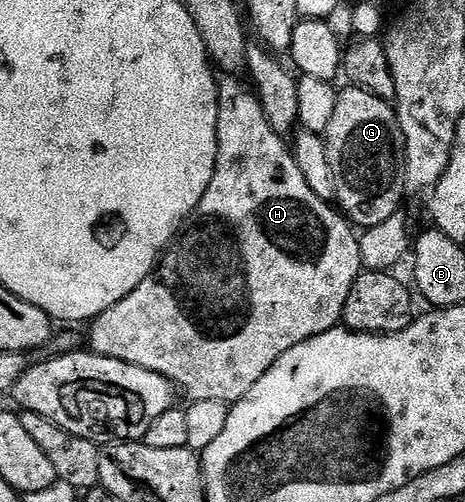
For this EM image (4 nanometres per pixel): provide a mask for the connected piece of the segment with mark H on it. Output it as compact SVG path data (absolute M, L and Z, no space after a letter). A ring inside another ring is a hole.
M223 76L218 79L219 84L219 107L217 108L217 160L215 161L215 171L213 180L209 180L209 188L205 188L205 196L197 204L194 217L186 223L185 229L172 241L171 245L163 251L156 267L151 271L125 300L113 304L105 312L101 312L90 323L91 346L90 353L100 354L113 360L128 362L134 366L145 368L149 372L155 372L165 377L174 384L180 391L188 394L188 399L200 402L201 400L221 400L228 404L240 402L273 368L273 364L289 348L297 348L305 340L313 336L321 336L325 332L336 329L340 325L345 300L349 300L349 292L353 284L359 278L364 269L359 238L353 229L352 223L328 199L319 198L309 184L305 184L305 176L301 176L301 168L297 168L297 160L294 153L289 149L284 139L273 128L269 128L269 120L265 120L265 112L250 85L244 84L240 77Z

